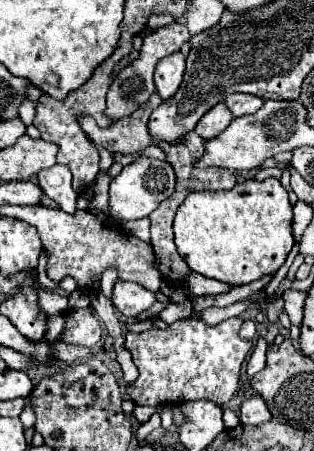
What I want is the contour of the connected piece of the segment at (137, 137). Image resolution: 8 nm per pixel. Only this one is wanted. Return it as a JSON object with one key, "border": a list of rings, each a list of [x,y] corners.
{"border":[[[154,92],[146,104],[142,104],[136,112],[132,112],[126,118],[116,120],[108,128],[100,128],[92,116],[78,116],[80,128],[86,132],[86,136],[94,142],[110,150],[112,154],[138,154],[140,150],[148,148],[152,144],[152,138],[148,134],[148,118],[150,112],[162,102],[162,98]]]}

